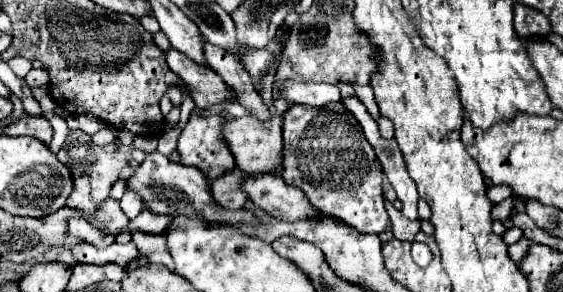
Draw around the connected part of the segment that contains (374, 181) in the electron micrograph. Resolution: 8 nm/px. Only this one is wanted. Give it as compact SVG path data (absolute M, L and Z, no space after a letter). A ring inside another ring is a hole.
M332 102L324 108L304 108L302 104L290 106L284 114L282 138L282 178L286 184L300 188L312 206L340 216L346 224L352 224L364 234L380 234L390 226L384 208L382 166L356 118L342 102Z

